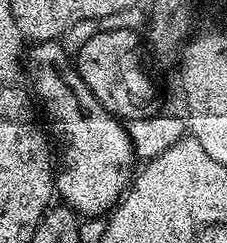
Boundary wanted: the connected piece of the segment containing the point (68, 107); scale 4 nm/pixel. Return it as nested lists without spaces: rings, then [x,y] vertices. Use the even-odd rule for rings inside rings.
[[[60,42],[32,44],[27,51],[27,75],[28,71],[28,86],[43,115],[45,110],[49,118],[52,138],[61,142],[59,166],[55,171],[56,194],[65,198],[62,199],[64,206],[81,217],[101,217],[112,212],[135,175],[135,148],[126,124],[87,89],[74,60],[62,49]]]

